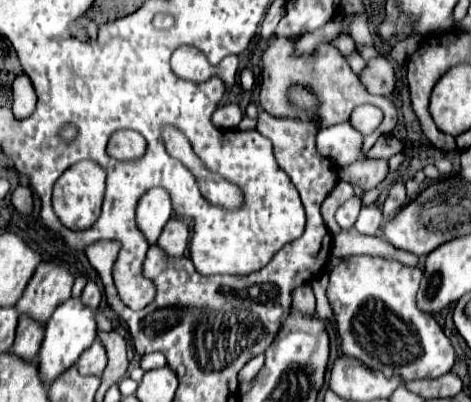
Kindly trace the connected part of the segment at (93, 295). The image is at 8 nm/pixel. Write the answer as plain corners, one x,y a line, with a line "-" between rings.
89,280
89,282
87,282
87,286
85,286
83,294
81,294
83,302
85,302
85,304
89,304
91,308
97,308
97,306
99,306
101,296
103,296
103,294
101,294
101,288
99,288
93,280

